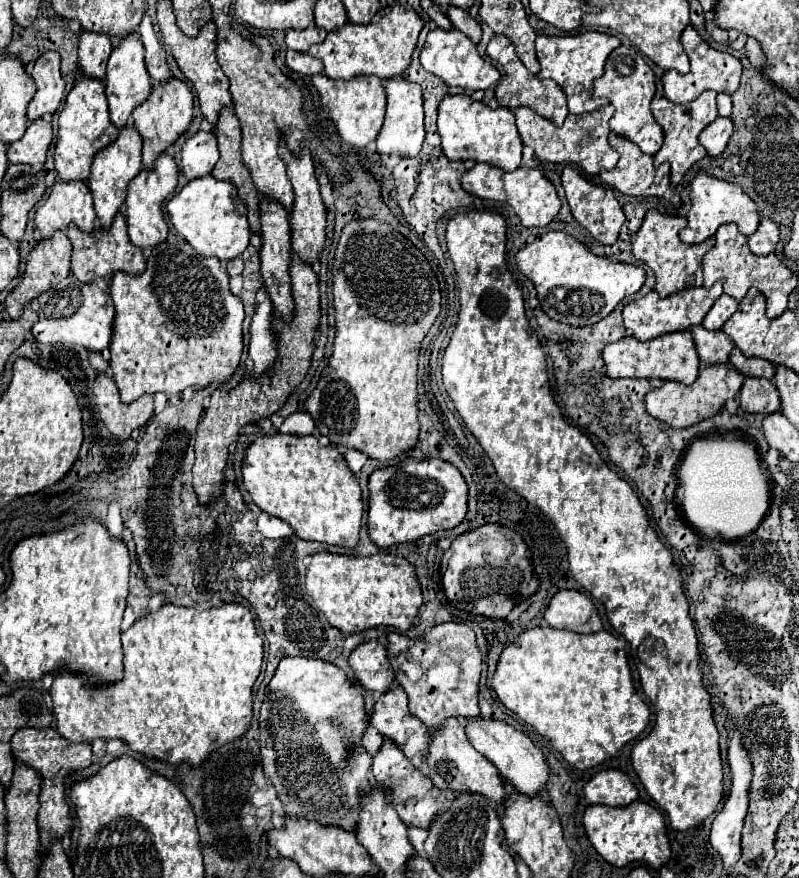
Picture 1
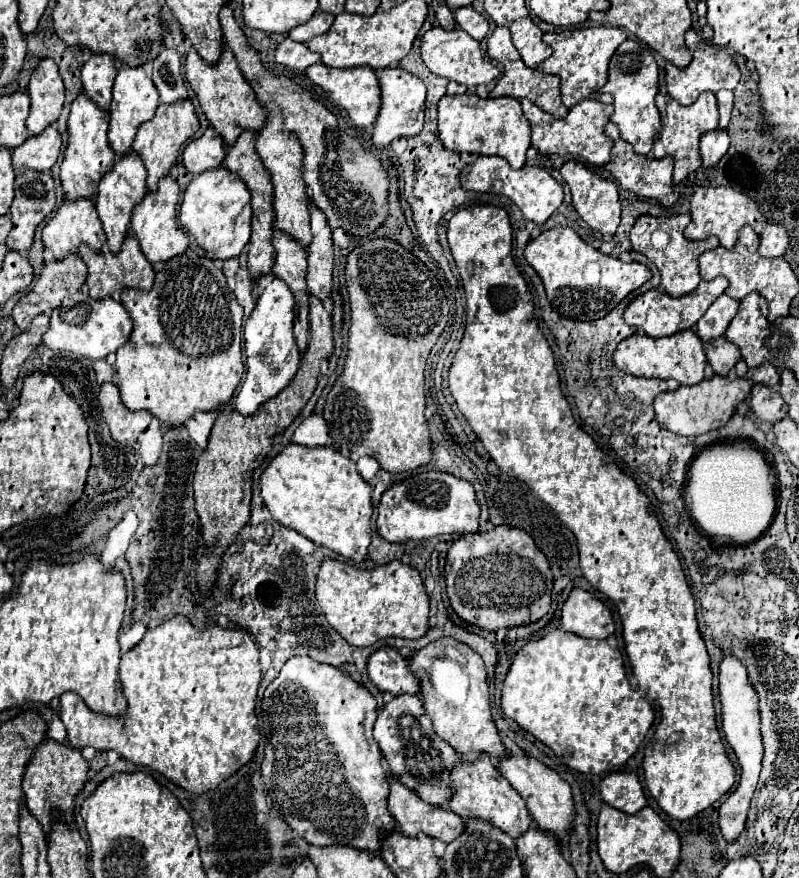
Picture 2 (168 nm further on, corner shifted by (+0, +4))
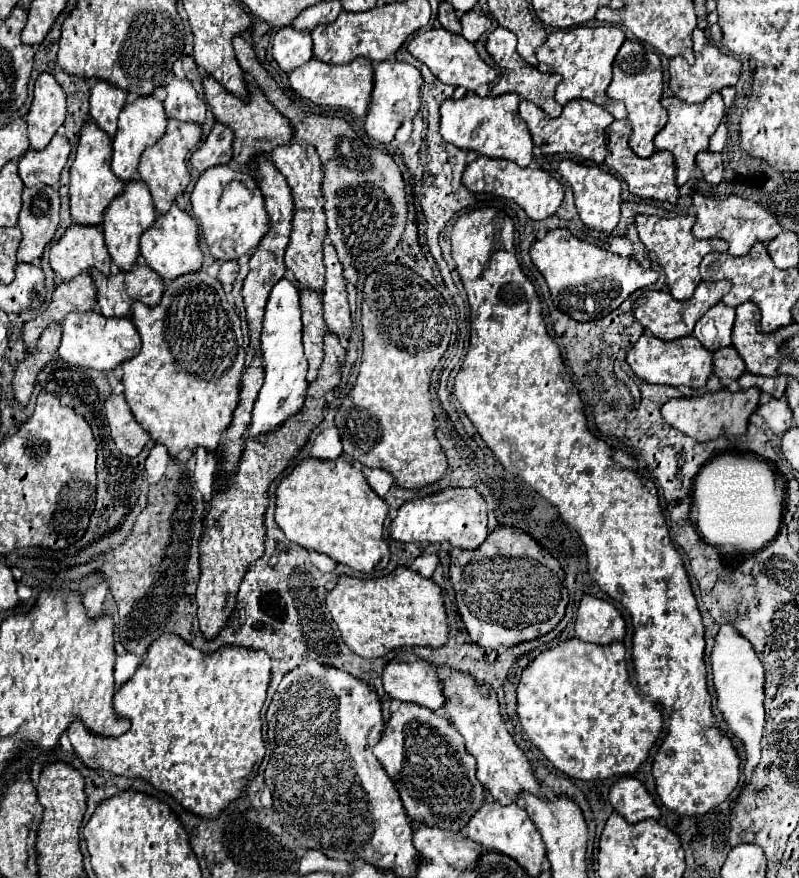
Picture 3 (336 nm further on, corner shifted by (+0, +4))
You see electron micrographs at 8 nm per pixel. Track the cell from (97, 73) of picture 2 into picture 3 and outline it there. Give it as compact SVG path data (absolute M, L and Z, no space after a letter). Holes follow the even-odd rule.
M95 81L91 89L91 119L113 139L117 133L117 115L125 107L125 93L107 81Z

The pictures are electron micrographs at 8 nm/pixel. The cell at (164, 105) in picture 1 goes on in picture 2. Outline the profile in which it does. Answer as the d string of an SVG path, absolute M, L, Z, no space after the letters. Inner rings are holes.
M181 99L181 103L159 103L155 117L149 123L143 123L137 129L135 141L133 141L133 151L137 151L147 167L147 189L155 191L157 181L165 177L171 169L171 165L177 161L179 149L183 143L187 143L199 129L199 119L193 111L193 103L189 99Z

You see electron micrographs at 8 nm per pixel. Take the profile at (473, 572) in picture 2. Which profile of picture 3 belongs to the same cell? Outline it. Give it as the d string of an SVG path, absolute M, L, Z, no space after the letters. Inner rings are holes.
M499 527L475 551L451 551L451 583L457 609L473 643L489 649L515 647L553 631L565 615L569 589L559 561L531 535Z

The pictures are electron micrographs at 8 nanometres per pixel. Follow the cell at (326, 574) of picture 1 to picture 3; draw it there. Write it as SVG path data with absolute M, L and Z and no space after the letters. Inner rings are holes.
M397 567L381 579L341 577L327 593L327 609L331 611L347 647L365 659L383 657L397 647L419 645L439 649L449 637L441 587L409 567Z

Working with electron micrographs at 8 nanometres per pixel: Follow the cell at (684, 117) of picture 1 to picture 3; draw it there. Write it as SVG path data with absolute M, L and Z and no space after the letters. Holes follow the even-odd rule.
M713 93L707 101L703 103L695 103L695 105L689 105L677 97L669 97L669 99L663 99L661 105L667 109L669 113L669 121L667 121L667 127L655 135L655 149L657 151L671 151L673 157L675 157L675 163L677 163L677 185L685 185L697 165L695 165L695 155L705 151L709 147L709 139L711 135L715 133L717 125L721 123L723 119L723 113L725 113L725 105L723 105L723 99L721 99L721 93Z

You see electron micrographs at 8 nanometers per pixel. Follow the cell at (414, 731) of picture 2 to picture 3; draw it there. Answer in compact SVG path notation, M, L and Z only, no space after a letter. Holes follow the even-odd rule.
M401 703L373 751L393 779L413 823L463 831L465 823L469 823L477 807L485 801L485 789L475 777L475 759L465 751L465 741L443 711Z

